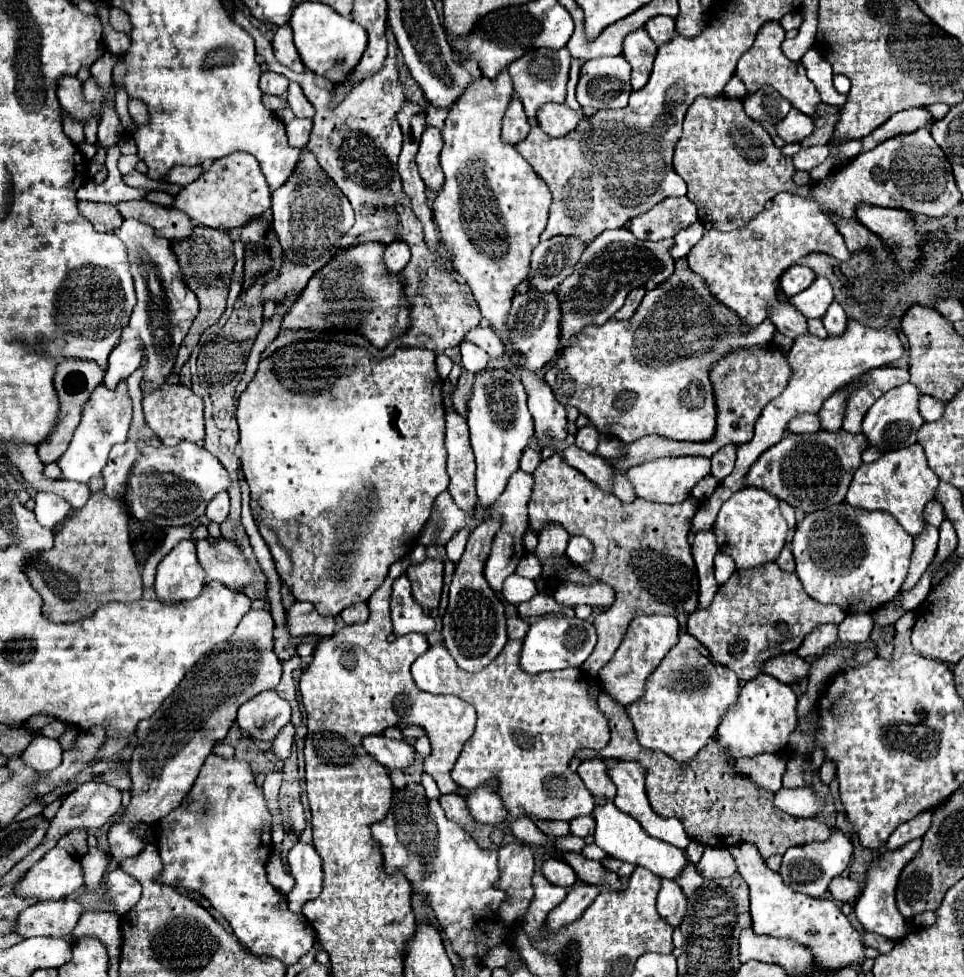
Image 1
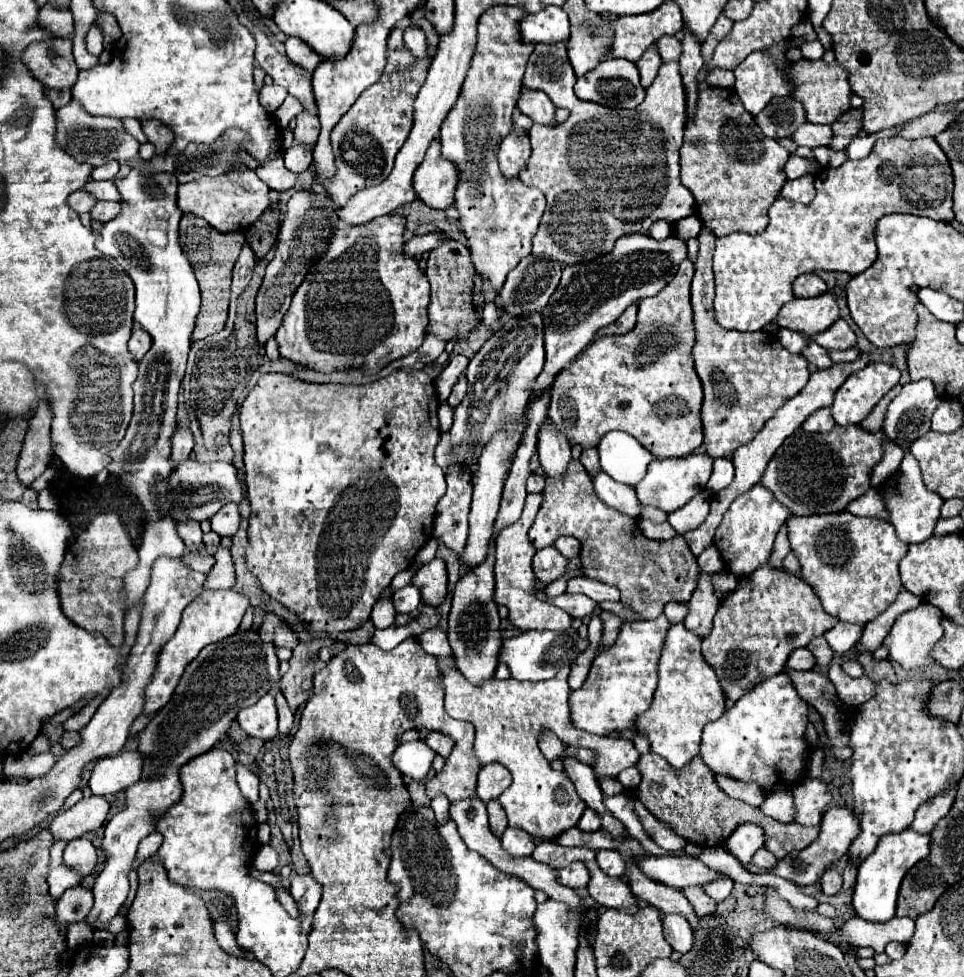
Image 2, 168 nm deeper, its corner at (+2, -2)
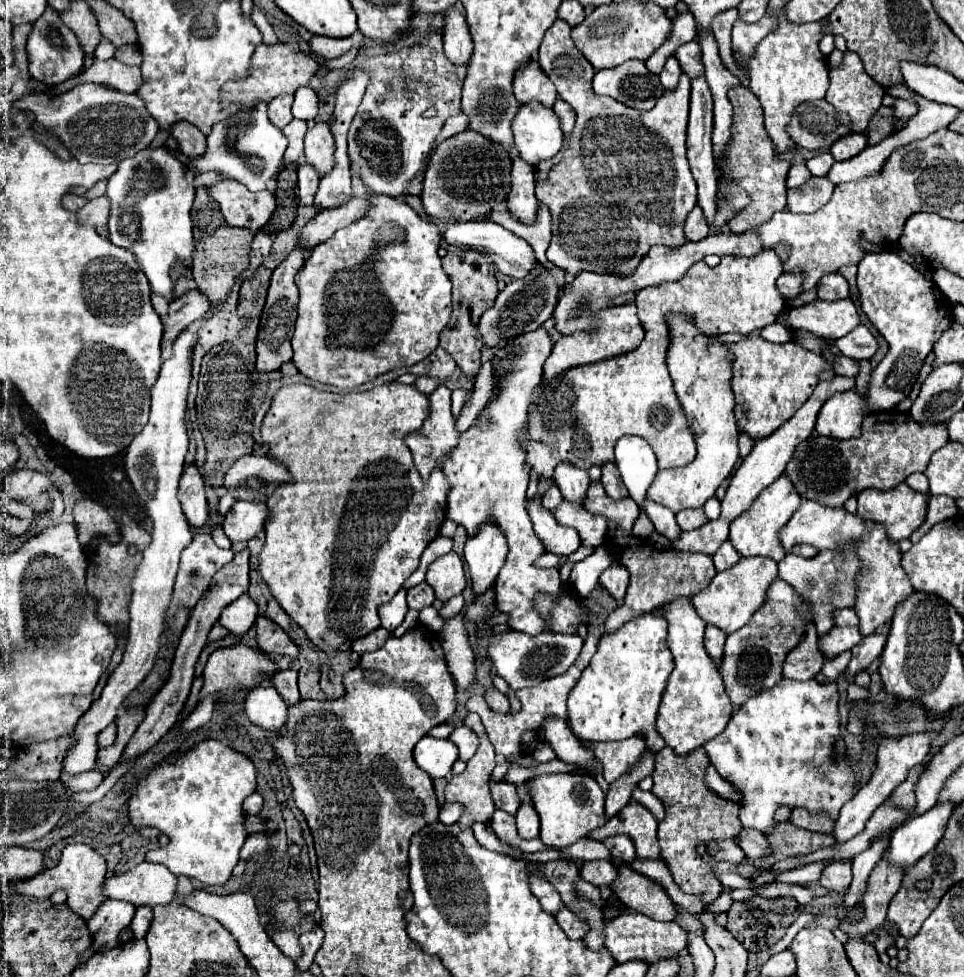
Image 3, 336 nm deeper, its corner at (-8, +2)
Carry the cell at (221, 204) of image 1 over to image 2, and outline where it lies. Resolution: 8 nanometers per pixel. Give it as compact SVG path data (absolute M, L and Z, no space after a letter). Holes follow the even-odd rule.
M243 170L243 174L219 174L215 178L201 176L197 180L179 184L177 206L183 214L195 214L205 218L219 232L239 232L247 230L269 206L269 186L265 186L255 170Z

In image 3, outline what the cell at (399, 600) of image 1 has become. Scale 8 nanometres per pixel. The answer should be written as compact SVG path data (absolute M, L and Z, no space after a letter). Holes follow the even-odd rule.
M421 582L419 586L413 586L407 590L407 604L413 610L423 610L431 606L433 600L435 600L435 592L431 586L427 586L427 582Z

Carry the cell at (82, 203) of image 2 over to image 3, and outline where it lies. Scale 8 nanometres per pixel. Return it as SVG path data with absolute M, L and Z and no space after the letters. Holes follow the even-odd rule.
M65 194L63 200L61 200L61 204L65 206L65 210L77 212L79 208L85 206L85 198L83 198L83 196L75 196L75 194Z

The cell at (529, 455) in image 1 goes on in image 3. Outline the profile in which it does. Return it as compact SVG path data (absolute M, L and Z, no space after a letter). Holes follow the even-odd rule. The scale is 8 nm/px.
M551 484L551 488L549 488L549 490L545 492L545 496L543 496L543 506L545 506L545 510L553 512L553 510L561 504L561 500L563 500L563 496L561 496L559 488L557 488L555 484Z

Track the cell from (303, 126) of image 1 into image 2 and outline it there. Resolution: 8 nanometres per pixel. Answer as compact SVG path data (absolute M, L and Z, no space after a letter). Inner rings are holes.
M295 142L285 150L285 166L291 172L303 172L305 168L311 166L313 162L313 148L311 146L303 146L303 142Z

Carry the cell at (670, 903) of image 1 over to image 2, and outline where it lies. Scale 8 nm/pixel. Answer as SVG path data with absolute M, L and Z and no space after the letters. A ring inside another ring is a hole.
M663 914L663 934L677 952L689 952L693 946L691 924L681 914Z

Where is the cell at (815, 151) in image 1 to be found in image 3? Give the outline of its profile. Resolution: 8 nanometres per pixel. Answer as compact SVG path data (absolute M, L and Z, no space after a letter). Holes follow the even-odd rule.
M795 164L795 166L791 166L791 170L787 174L787 188L799 188L809 178L811 178L811 172L807 170L807 166L805 164Z

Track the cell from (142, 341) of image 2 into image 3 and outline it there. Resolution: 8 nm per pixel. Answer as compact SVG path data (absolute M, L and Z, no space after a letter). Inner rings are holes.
M197 288L189 290L189 294L181 296L177 302L171 302L167 318L163 318L165 332L163 332L161 350L169 354L169 348L175 342L177 334L195 320L203 318L209 310L211 310L209 298L205 298L205 294L201 294Z

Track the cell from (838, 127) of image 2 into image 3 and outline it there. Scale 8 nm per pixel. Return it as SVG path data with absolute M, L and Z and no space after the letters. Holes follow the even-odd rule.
M881 106L881 108L875 112L875 116L871 118L869 128L867 128L869 146L873 146L873 144L881 142L883 138L887 138L893 130L895 130L895 114L893 114L893 108Z

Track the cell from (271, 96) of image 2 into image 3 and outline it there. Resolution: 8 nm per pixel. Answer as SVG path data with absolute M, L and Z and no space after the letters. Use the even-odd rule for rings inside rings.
M281 94L281 96L273 98L269 102L269 120L271 120L271 124L275 124L277 128L287 126L293 120L291 104L293 104L293 96L289 96L289 94Z

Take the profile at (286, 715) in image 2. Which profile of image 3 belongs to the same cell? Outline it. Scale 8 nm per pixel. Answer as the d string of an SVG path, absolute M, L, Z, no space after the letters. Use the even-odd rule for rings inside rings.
M283 670L283 672L277 672L275 676L271 676L271 684L275 686L275 690L281 694L281 698L287 702L287 704L297 704L301 700L299 696L299 690L297 690L297 670Z

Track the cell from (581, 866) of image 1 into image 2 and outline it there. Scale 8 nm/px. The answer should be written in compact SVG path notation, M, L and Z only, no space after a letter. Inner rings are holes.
M585 862L589 874L591 874L591 882L587 884L587 890L591 894L591 898L601 904L601 906L611 906L617 908L621 912L631 912L635 914L639 910L637 906L637 898L631 894L629 884L623 878L611 878L607 876L597 862Z

